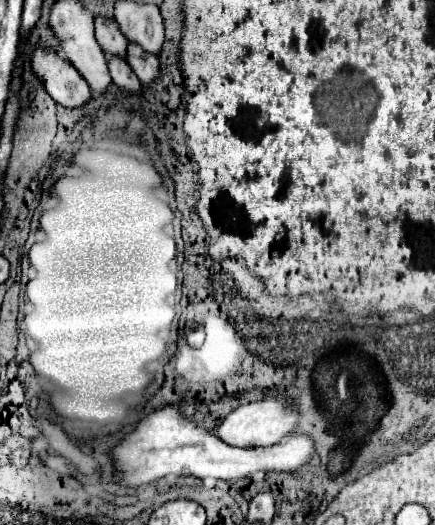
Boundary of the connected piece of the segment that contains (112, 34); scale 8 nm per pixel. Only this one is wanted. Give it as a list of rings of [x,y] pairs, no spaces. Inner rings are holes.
[[[96,17],[94,25],[96,25],[96,39],[102,45],[102,49],[106,53],[114,51],[114,55],[122,55],[124,57],[128,39],[122,35],[120,25],[114,19],[108,19],[108,17]]]

